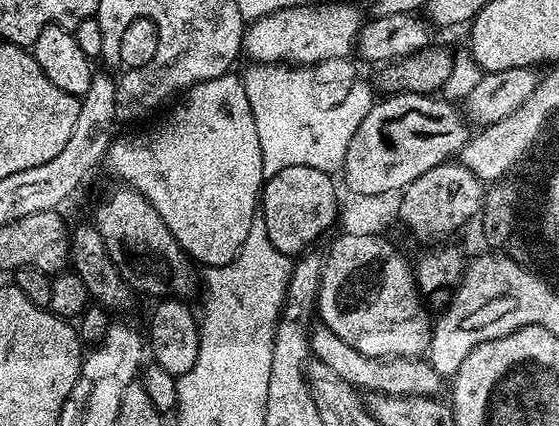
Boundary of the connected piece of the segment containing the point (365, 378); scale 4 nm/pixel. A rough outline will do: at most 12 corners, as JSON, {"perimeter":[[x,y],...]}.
{"perimeter":[[322,323],[311,355],[369,393],[438,396],[426,358],[365,357]]}

